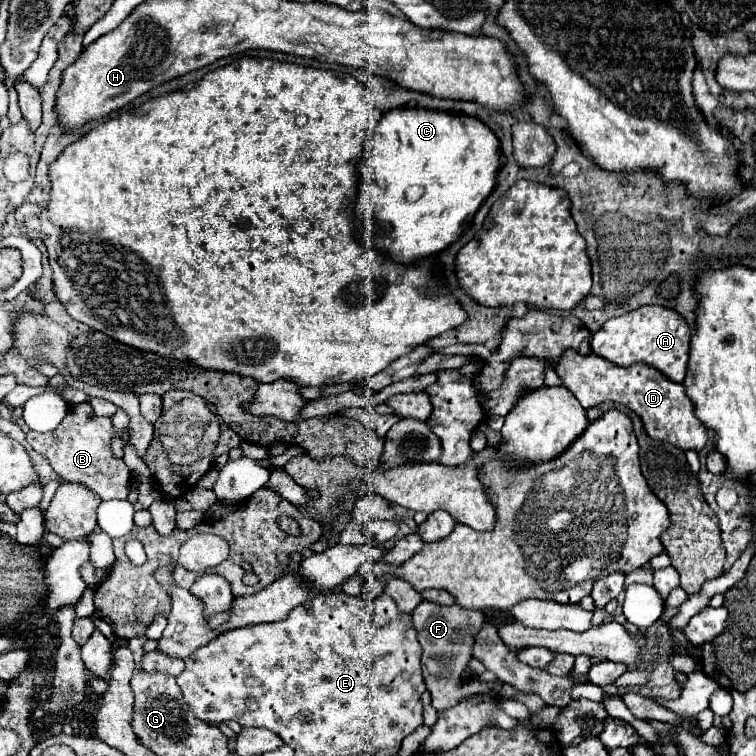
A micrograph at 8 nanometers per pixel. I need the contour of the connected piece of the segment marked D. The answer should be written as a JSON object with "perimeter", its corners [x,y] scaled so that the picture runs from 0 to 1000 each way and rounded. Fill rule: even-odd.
{"perimeter":[[[746,464],[735,478],[735,493],[743,509],[765,528],[770,538],[778,541],[800,530],[823,533],[836,541],[852,560],[854,573],[862,581],[884,583],[902,597],[926,597],[937,583],[937,567],[918,549],[918,533],[907,522],[899,507],[889,507],[870,488],[841,480],[833,485],[820,485],[791,470],[762,470],[759,464]]]}

